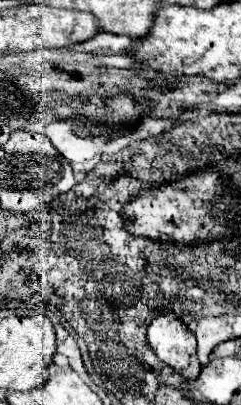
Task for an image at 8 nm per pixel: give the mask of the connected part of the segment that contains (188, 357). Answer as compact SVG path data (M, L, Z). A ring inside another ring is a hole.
M166 313L152 319L146 337L158 359L184 379L194 381L200 375L202 365L196 359L196 337L176 315Z

